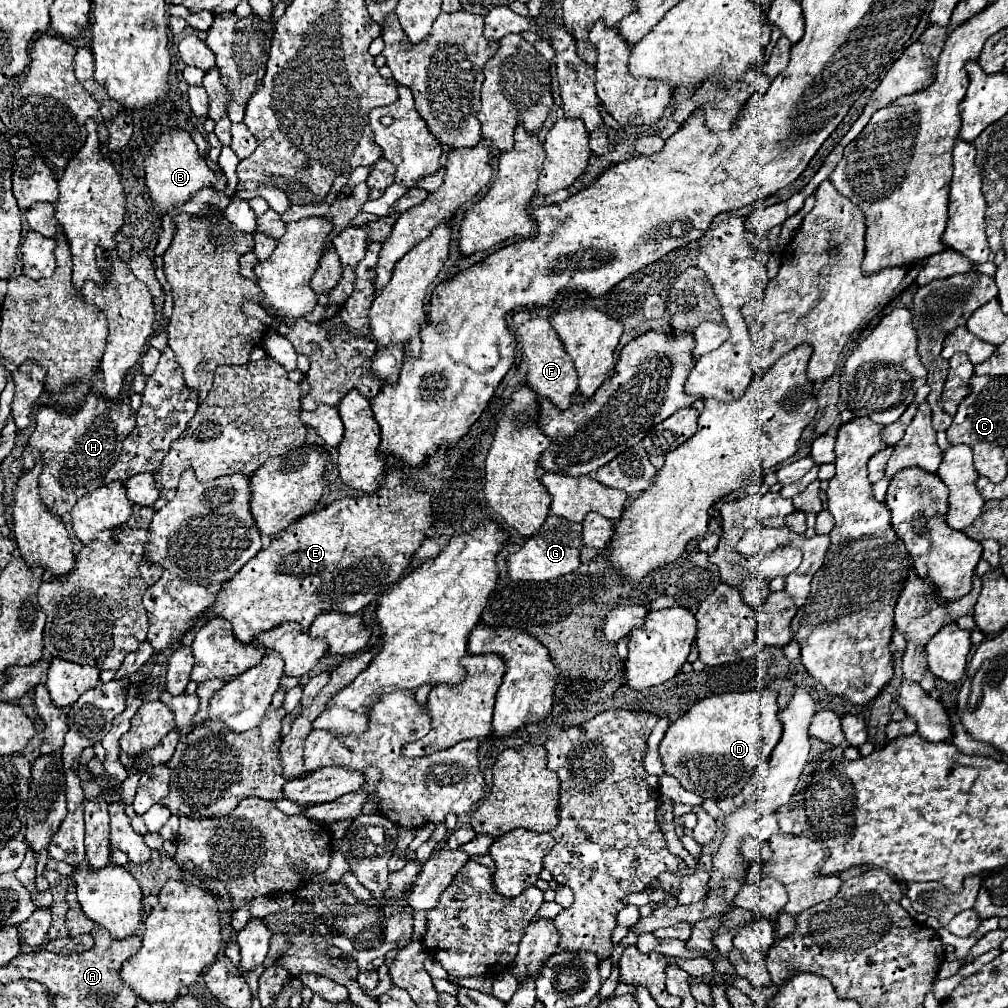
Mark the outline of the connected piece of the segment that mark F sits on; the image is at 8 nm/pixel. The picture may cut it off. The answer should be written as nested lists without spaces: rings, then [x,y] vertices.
[[[522,310],[522,312],[516,312],[512,316],[512,324],[514,324],[514,332],[520,334],[520,340],[522,340],[522,352],[526,356],[526,362],[528,362],[528,386],[544,396],[544,398],[550,398],[552,404],[558,408],[558,410],[568,410],[570,406],[570,400],[572,400],[572,394],[576,392],[578,388],[578,378],[576,378],[576,370],[574,370],[574,362],[572,358],[566,354],[562,342],[558,340],[556,332],[552,330],[550,322],[546,318],[540,318],[536,316],[534,312],[528,312],[528,310]]]

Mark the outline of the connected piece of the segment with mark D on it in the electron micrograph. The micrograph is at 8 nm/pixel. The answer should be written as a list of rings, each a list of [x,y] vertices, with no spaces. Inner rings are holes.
[[[764,688],[752,692],[728,692],[700,700],[680,720],[670,724],[664,740],[660,742],[660,756],[666,766],[666,774],[674,776],[686,790],[700,794],[702,798],[710,798],[710,800],[734,798],[736,794],[742,792],[742,784],[748,782],[752,772],[758,768],[760,760],[768,760],[768,756],[772,754],[774,746],[780,740],[782,724],[778,722],[776,712],[778,712],[776,692]]]

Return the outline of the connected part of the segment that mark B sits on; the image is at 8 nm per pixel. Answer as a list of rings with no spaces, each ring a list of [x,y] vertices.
[[[172,130],[172,132],[160,136],[160,140],[154,144],[150,156],[144,160],[144,170],[146,170],[148,192],[150,192],[151,200],[160,210],[160,214],[168,214],[170,210],[180,208],[206,186],[212,186],[218,192],[226,190],[226,176],[222,172],[214,172],[206,164],[206,160],[200,156],[192,136],[184,130]]]

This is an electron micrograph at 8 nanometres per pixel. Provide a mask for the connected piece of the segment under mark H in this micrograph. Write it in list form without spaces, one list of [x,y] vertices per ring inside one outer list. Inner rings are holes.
[[[88,396],[86,404],[74,414],[66,414],[54,408],[40,408],[36,414],[36,428],[28,438],[22,460],[24,468],[30,470],[36,466],[38,458],[42,458],[42,474],[40,474],[40,500],[48,508],[50,514],[64,516],[74,504],[86,494],[94,492],[102,486],[104,474],[114,466],[122,440],[134,428],[134,416],[130,414],[128,396],[120,398],[116,406],[108,406],[100,396]]]

